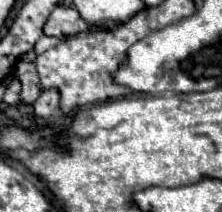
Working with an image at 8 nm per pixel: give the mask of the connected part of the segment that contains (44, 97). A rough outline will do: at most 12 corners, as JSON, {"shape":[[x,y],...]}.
{"shape":[[56,89],[42,91],[34,113],[48,119],[60,103]]}

